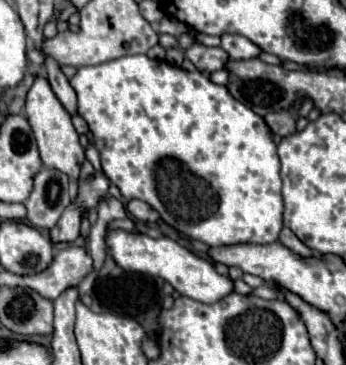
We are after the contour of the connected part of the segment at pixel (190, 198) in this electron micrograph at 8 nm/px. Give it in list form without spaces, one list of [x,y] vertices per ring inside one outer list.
[[[126,55],[108,63],[80,67],[78,73],[70,79],[70,85],[74,87],[78,95],[78,115],[88,123],[92,131],[94,145],[100,153],[104,175],[114,183],[124,199],[140,199],[146,201],[152,209],[160,213],[160,217],[176,227],[180,233],[198,239],[210,247],[222,247],[222,245],[236,245],[236,243],[254,243],[254,245],[268,245],[278,241],[278,233],[282,229],[282,181],[280,181],[280,159],[276,153],[276,145],[270,137],[270,129],[264,123],[260,115],[256,115],[252,109],[244,107],[244,103],[236,103],[232,95],[228,95],[228,89],[224,85],[212,83],[204,73],[198,71],[184,71],[182,67],[174,67],[166,61],[156,61],[146,55]]]

